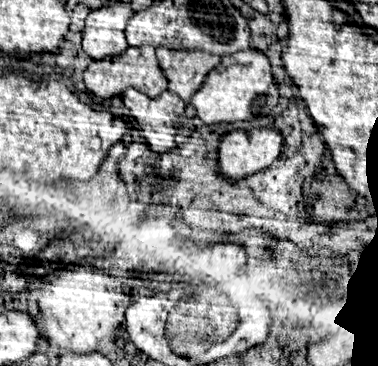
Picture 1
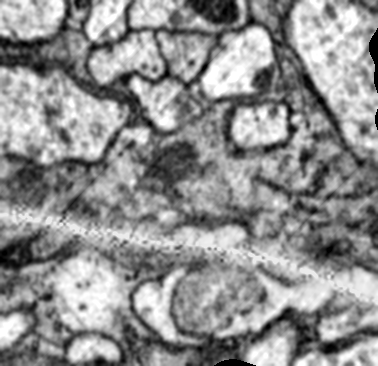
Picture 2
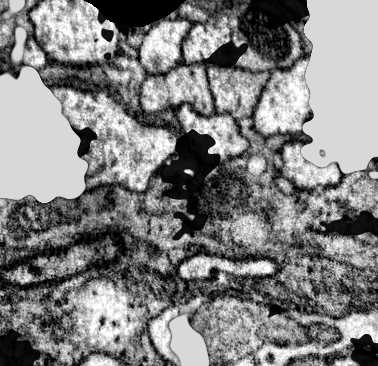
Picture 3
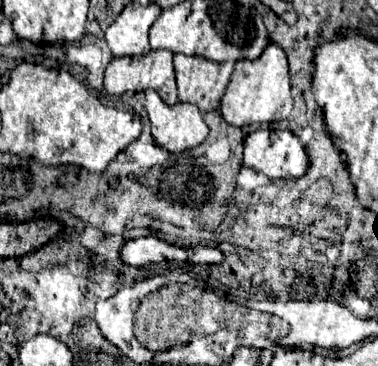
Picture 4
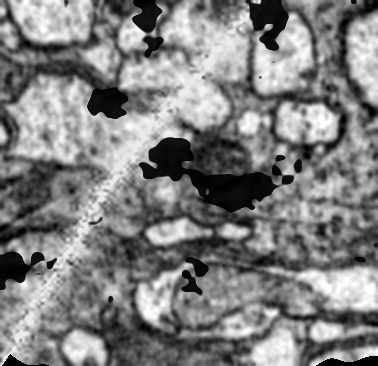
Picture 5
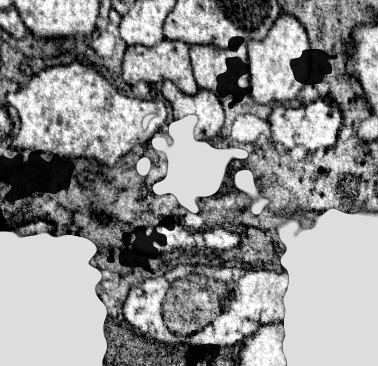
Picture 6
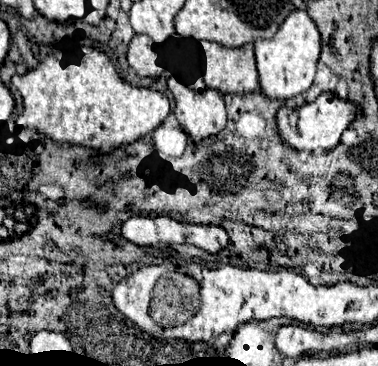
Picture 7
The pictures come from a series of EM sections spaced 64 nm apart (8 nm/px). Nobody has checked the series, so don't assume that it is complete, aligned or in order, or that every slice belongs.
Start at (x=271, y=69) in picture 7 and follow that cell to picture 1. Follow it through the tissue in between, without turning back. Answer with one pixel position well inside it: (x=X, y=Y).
(x=240, y=90)

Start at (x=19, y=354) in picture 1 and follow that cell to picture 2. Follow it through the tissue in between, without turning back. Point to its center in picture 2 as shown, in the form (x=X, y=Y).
(x=9, y=329)

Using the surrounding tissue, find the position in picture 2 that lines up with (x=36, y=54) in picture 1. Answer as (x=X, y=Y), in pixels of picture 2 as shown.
(x=37, y=44)

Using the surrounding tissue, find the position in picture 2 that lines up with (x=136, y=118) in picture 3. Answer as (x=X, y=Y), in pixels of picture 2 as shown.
(x=86, y=89)

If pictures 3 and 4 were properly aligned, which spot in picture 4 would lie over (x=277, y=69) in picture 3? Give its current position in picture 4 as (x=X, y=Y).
(x=243, y=60)

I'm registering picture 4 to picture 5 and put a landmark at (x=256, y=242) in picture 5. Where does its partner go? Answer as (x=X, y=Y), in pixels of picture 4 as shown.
(x=217, y=267)

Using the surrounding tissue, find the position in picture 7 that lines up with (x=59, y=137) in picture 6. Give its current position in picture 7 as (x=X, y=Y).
(x=63, y=124)

